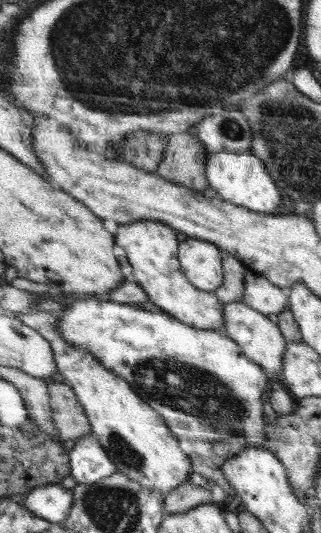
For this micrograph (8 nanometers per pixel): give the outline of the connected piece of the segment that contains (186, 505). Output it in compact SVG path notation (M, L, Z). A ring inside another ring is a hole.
M191 482L178 486L174 492L165 497L166 515L185 513L193 507L212 503L211 490L204 489L204 487L199 487Z

